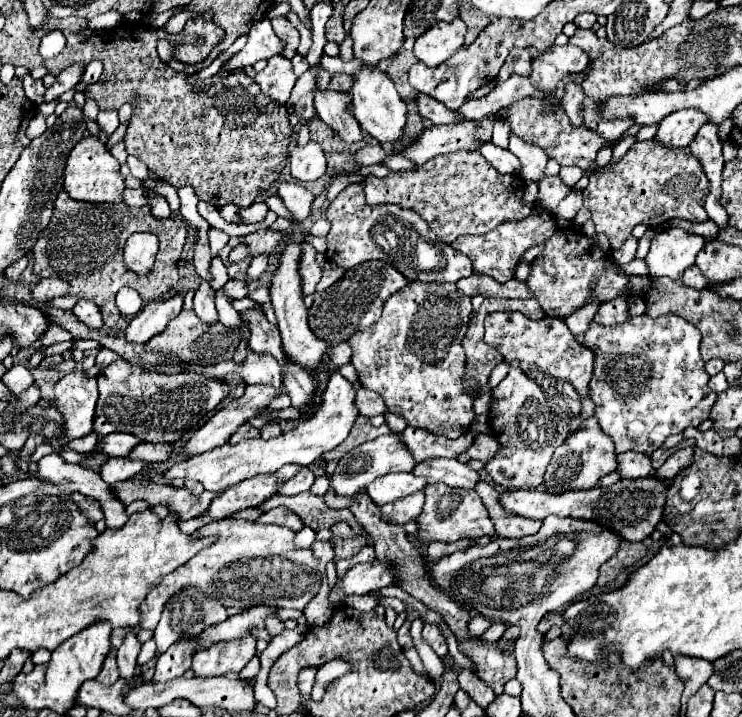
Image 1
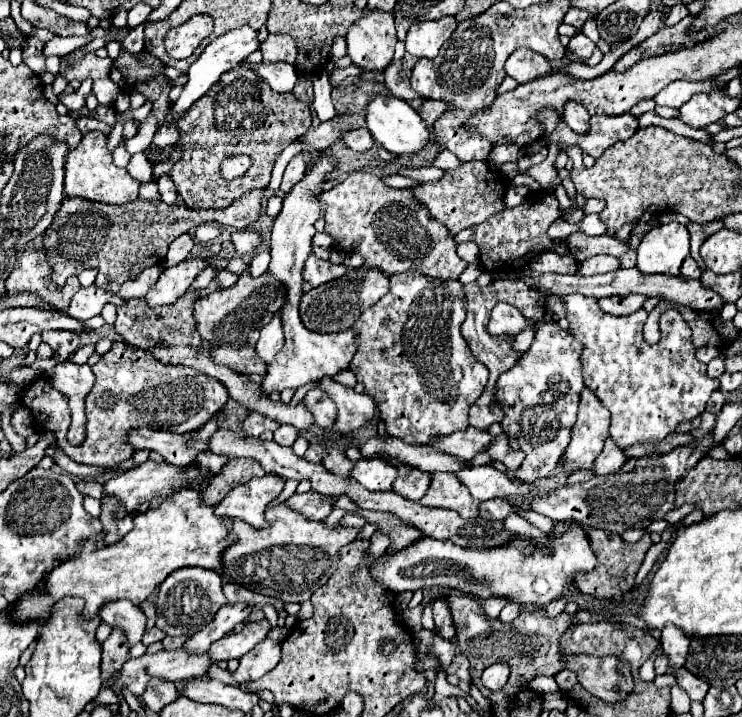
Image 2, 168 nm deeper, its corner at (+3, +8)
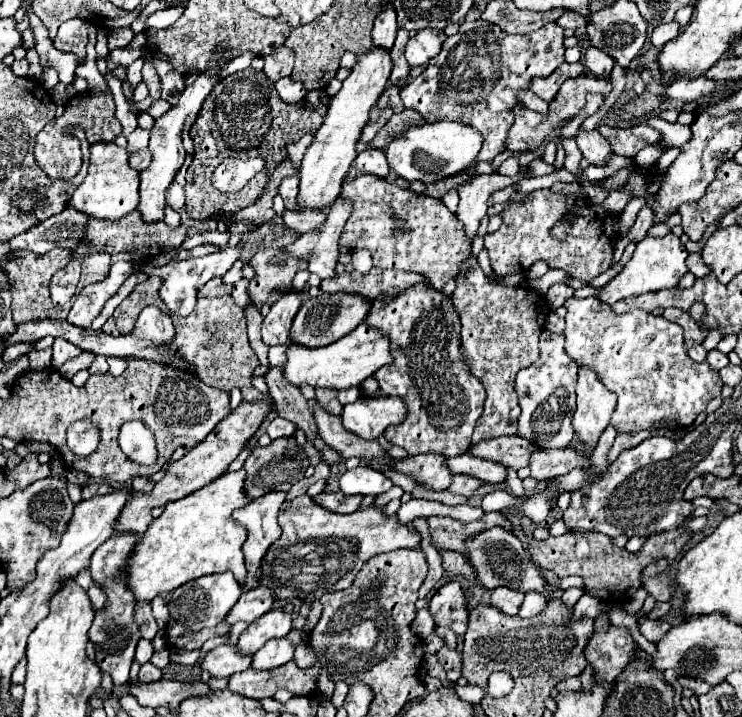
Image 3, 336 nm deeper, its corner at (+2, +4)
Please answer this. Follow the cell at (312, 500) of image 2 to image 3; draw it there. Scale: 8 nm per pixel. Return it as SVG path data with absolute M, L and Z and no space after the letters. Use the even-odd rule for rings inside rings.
M334 492L334 494L318 494L314 498L320 506L324 506L330 512L338 512L338 514L350 514L356 512L364 500L364 496L344 496L342 492Z

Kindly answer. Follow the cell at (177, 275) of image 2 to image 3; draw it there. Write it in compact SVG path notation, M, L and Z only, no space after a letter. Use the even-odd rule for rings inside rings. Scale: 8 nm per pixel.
M226 246L222 248L220 252L216 254L208 254L204 258L190 258L190 260L180 260L180 262L172 262L172 264L166 264L166 266L155 267L151 262L141 266L141 270L149 276L160 276L162 278L162 286L160 286L160 298L162 302L168 306L168 310L172 314L178 314L178 316L188 316L194 306L196 306L196 294L198 290L212 278L216 276L224 276L232 266L234 262L240 258L240 246Z

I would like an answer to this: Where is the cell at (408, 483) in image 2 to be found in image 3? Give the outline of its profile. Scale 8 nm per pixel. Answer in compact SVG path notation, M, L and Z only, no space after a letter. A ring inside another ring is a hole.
M436 452L408 456L404 460L398 460L394 466L398 472L414 476L418 482L426 484L432 490L446 490L452 480L452 472L446 468L446 456Z

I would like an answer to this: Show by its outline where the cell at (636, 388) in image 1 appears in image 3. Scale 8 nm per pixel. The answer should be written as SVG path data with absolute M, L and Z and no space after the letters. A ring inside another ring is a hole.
M570 298L564 304L568 308L566 314L566 354L584 368L592 368L600 380L618 394L618 406L612 414L612 424L618 432L640 432L640 430L660 430L672 428L682 430L692 426L696 416L706 410L708 402L716 398L722 390L722 380L718 372L714 372L706 362L694 362L688 358L682 328L674 322L664 320L662 316L652 316L642 310L614 314L614 310L594 298L576 300Z

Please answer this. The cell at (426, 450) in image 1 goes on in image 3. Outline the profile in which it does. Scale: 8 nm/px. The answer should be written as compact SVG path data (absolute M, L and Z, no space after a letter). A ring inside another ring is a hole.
M498 436L492 440L484 440L476 446L470 446L470 454L478 458L486 458L492 462L500 462L508 468L520 470L530 466L532 452L538 452L540 448L536 444L530 444L530 440L522 436Z

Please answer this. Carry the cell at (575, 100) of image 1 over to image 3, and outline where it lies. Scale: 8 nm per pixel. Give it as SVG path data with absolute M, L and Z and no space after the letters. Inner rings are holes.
M580 130L576 136L576 142L582 156L594 166L606 166L608 160L614 156L610 144L604 140L604 136L598 130L592 130L592 132Z

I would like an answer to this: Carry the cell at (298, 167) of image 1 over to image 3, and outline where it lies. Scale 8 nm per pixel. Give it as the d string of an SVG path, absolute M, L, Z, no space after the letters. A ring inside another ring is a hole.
M290 176L290 178L284 178L282 184L280 184L280 196L284 200L284 206L286 210L300 210L298 202L296 202L296 196L298 196L298 176Z

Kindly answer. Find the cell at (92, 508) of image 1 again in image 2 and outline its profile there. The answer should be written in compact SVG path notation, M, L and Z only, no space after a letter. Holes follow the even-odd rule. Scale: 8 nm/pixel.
M81 480L77 482L77 490L83 494L83 496L91 496L95 500L101 500L101 494L103 494L103 486L95 480Z

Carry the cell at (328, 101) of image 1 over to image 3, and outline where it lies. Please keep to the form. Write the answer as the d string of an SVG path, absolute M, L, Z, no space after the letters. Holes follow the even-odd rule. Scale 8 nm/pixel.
M362 150L356 158L356 168L360 168L366 174L374 174L378 178L388 178L388 164L386 164L386 156L382 150Z

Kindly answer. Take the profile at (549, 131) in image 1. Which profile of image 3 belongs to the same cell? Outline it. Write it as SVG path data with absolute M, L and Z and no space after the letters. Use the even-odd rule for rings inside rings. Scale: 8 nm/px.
M638 124L638 126L626 128L626 130L616 130L616 128L610 128L610 126L600 126L598 132L610 142L614 154L628 156L628 158L634 158L644 146L658 144L662 140L660 132L650 128L648 124Z

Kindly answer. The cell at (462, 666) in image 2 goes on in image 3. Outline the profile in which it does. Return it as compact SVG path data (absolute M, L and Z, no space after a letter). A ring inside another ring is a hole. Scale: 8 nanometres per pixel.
M442 646L442 648L436 652L436 658L438 658L438 662L444 666L444 670L462 668L462 660L460 660L458 652L452 650L452 648L448 648L448 646Z

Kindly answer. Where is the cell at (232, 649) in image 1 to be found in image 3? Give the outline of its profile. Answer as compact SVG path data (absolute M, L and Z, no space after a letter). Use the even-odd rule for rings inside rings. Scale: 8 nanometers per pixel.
M274 608L266 612L262 618L254 620L240 636L236 648L244 654L258 652L268 640L284 638L292 630L292 616L282 608Z

